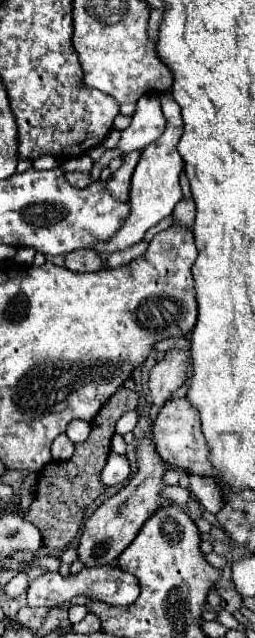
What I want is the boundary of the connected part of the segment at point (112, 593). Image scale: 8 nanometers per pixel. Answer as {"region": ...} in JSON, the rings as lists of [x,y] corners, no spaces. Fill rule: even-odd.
{"region":[[[117,566],[81,568],[77,574],[67,574],[67,576],[61,576],[59,572],[45,572],[29,584],[27,602],[33,606],[53,608],[53,606],[67,604],[73,596],[79,596],[79,594],[89,596],[89,598],[97,598],[97,600],[101,600],[105,604],[113,604],[113,606],[129,606],[139,596],[139,582],[129,572],[125,572]]]}

